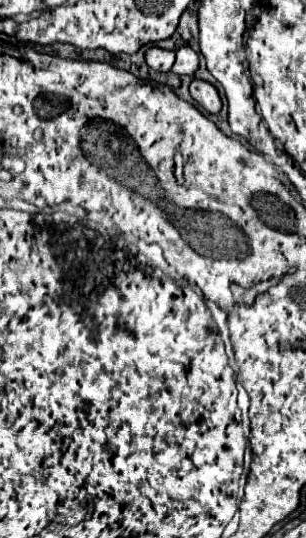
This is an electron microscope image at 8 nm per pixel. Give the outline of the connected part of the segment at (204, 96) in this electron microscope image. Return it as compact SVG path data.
M193 80L189 86L189 92L193 96L193 100L197 100L207 112L217 114L221 110L221 98L219 92L215 90L215 86L211 86L209 82L203 80Z

